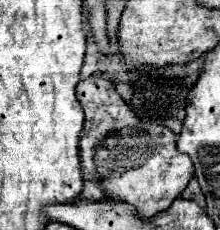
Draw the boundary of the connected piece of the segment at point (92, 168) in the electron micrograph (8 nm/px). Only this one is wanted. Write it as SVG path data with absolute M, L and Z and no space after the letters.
M94 74L94 76L88 76L88 78L80 80L76 88L78 88L78 100L80 100L80 104L84 108L84 114L86 114L84 128L82 128L82 138L80 138L80 162L82 162L82 178L84 178L84 188L82 188L80 198L84 198L84 200L106 200L108 194L102 186L102 180L96 174L96 164L94 164L96 148L104 142L104 138L108 134L114 134L114 132L118 132L122 128L128 128L128 126L136 126L138 118L128 108L128 104L120 98L114 84L106 78L102 78L100 74Z

